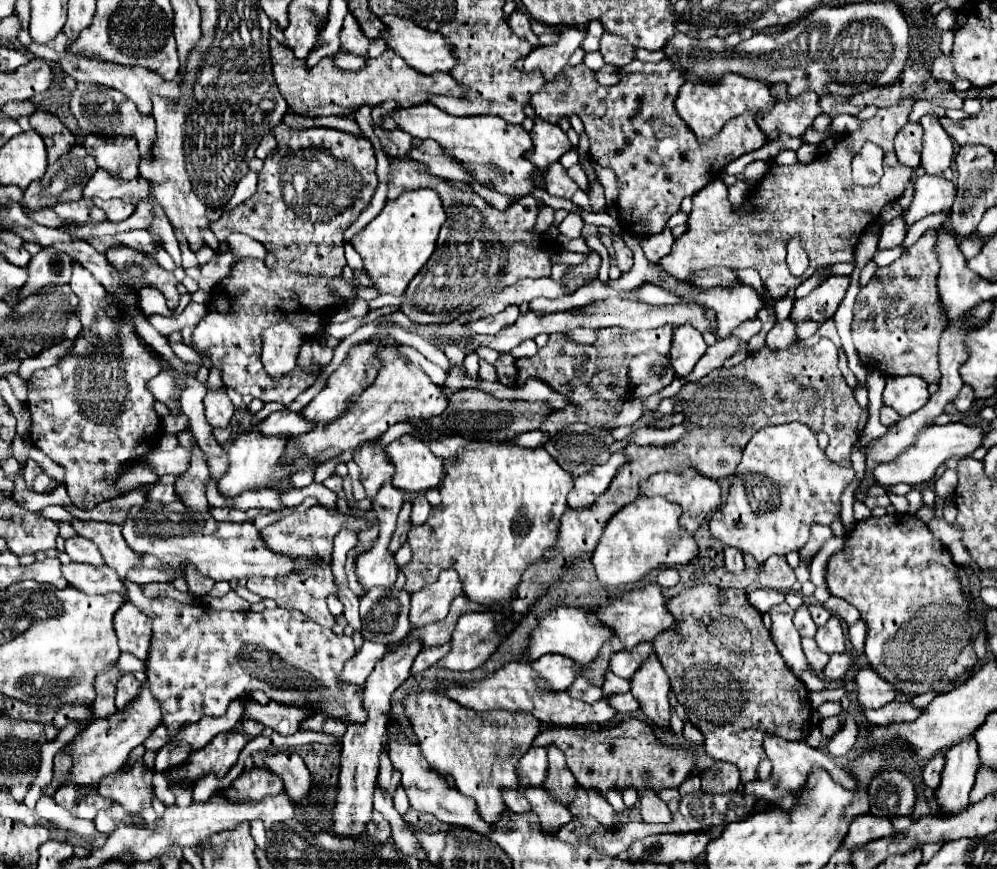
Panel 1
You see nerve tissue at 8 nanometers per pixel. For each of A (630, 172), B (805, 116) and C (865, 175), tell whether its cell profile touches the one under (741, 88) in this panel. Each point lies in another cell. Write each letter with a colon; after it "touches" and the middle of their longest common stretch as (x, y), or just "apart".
A: touches (691, 130)
B: touches (771, 102)
C: apart

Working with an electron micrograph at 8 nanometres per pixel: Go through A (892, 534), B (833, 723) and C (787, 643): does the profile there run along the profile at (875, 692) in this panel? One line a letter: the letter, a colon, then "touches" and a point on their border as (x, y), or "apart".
A: touches (882, 677)
B: apart
C: apart

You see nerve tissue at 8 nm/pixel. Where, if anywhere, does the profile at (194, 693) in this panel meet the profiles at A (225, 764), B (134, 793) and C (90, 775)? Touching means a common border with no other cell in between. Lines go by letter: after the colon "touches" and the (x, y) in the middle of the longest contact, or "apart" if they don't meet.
A: apart
B: apart
C: touches (156, 698)

